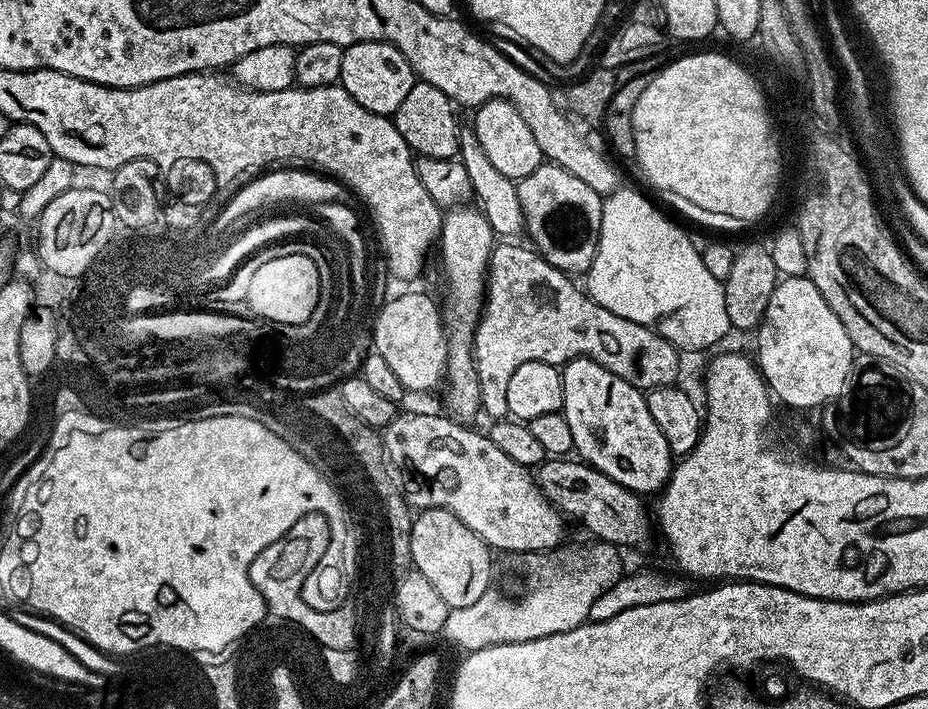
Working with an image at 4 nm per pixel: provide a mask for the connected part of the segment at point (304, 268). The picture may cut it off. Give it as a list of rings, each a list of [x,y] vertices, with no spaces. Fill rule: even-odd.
[[[294,251],[289,257],[279,256],[274,262],[260,262],[251,273],[246,300],[252,303],[251,311],[257,317],[273,319],[275,323],[302,324],[314,314],[320,296],[319,270],[308,256]]]

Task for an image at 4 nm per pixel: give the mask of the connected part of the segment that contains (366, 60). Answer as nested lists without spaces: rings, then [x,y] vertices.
[[[358,42],[344,48],[342,70],[338,81],[340,87],[347,90],[350,98],[358,102],[366,110],[379,116],[395,117],[398,106],[410,94],[412,85],[417,83],[418,77],[412,71],[410,62],[393,44],[386,42]]]

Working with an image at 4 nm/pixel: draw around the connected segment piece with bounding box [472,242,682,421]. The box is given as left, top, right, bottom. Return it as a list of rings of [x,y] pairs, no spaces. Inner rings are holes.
[[[500,242],[493,247],[492,261],[488,263],[484,311],[480,313],[480,324],[472,343],[483,415],[492,416],[493,421],[508,416],[506,386],[510,386],[510,377],[514,370],[518,370],[518,366],[523,366],[525,362],[546,362],[563,366],[570,360],[585,356],[606,366],[610,374],[618,374],[618,378],[641,390],[677,383],[681,349],[644,324],[630,322],[630,318],[618,318],[618,314],[610,314],[610,310],[606,310],[606,306],[598,306],[598,302],[594,302],[581,285],[579,288],[569,273],[555,268],[531,247],[523,248],[514,243],[518,242]]]

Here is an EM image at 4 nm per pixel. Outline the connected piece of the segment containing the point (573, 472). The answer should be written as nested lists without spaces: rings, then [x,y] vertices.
[[[548,458],[544,463],[535,469],[536,484],[542,490],[542,494],[549,502],[556,507],[565,517],[573,516],[576,520],[581,520],[590,531],[593,537],[599,538],[603,543],[615,544],[621,550],[636,548],[639,544],[644,544],[654,536],[654,524],[650,519],[650,512],[644,509],[644,504],[639,495],[614,482],[606,474],[602,474],[599,469],[591,468],[590,465],[581,462],[576,458]]]

